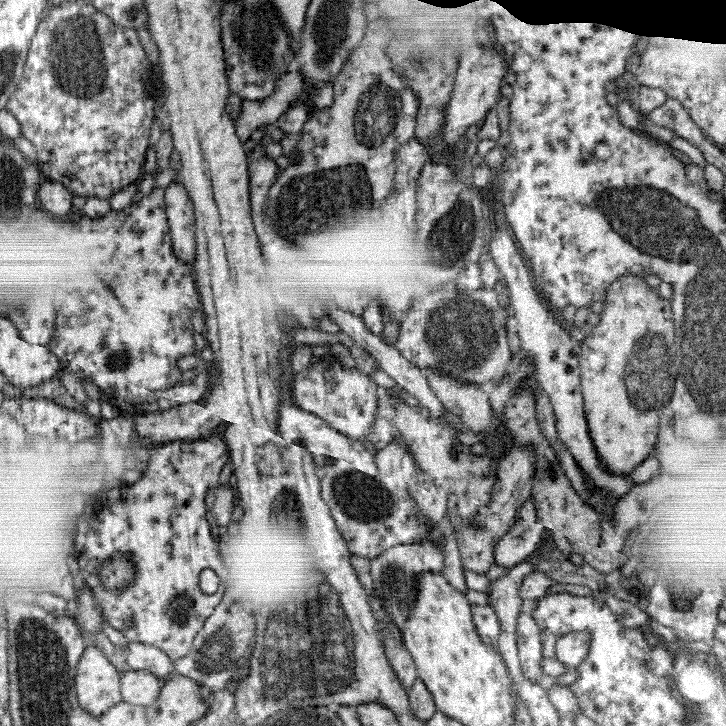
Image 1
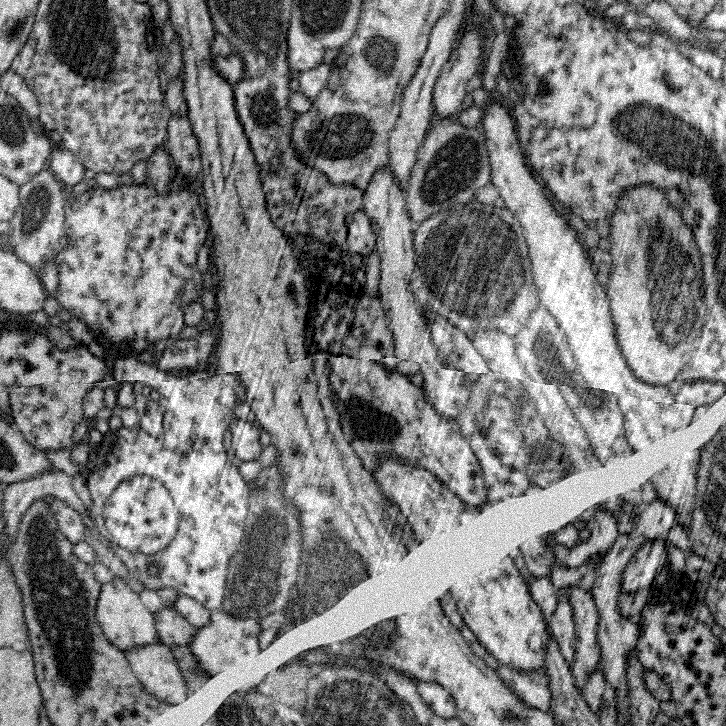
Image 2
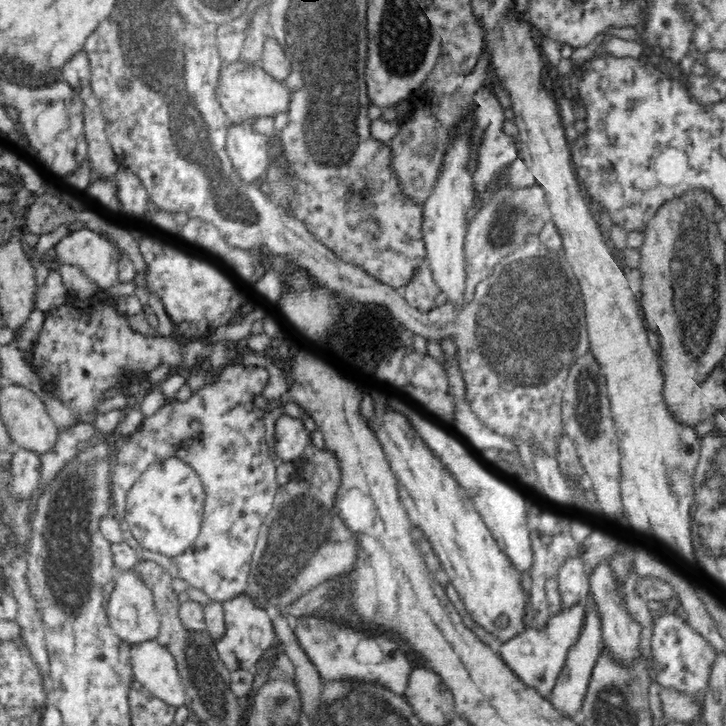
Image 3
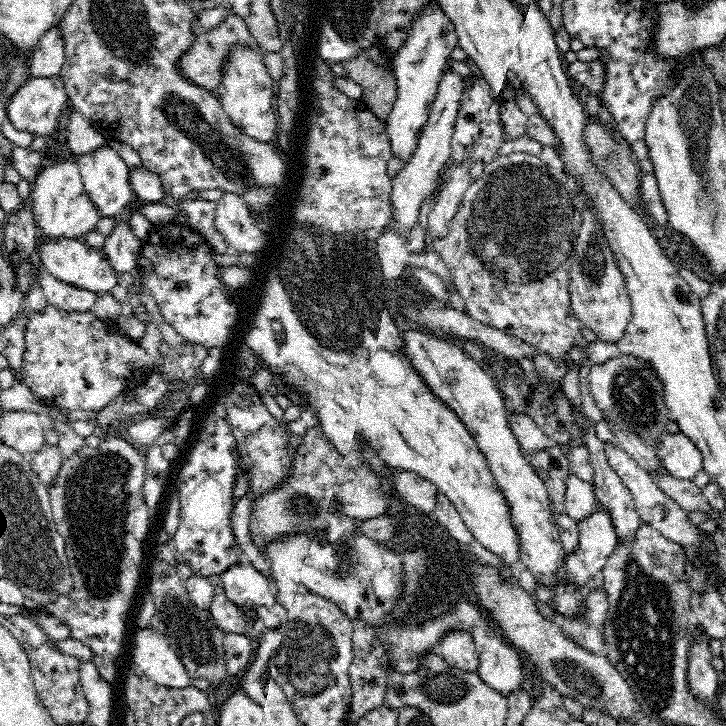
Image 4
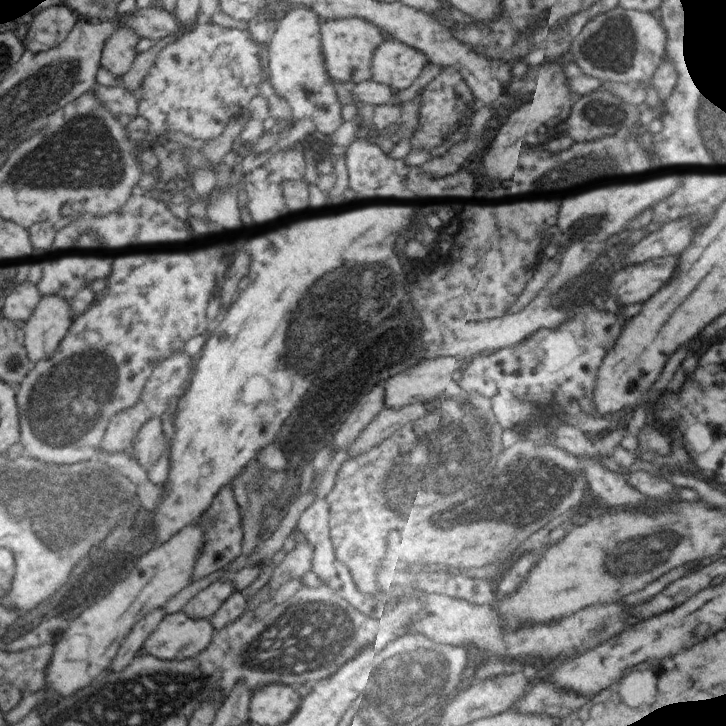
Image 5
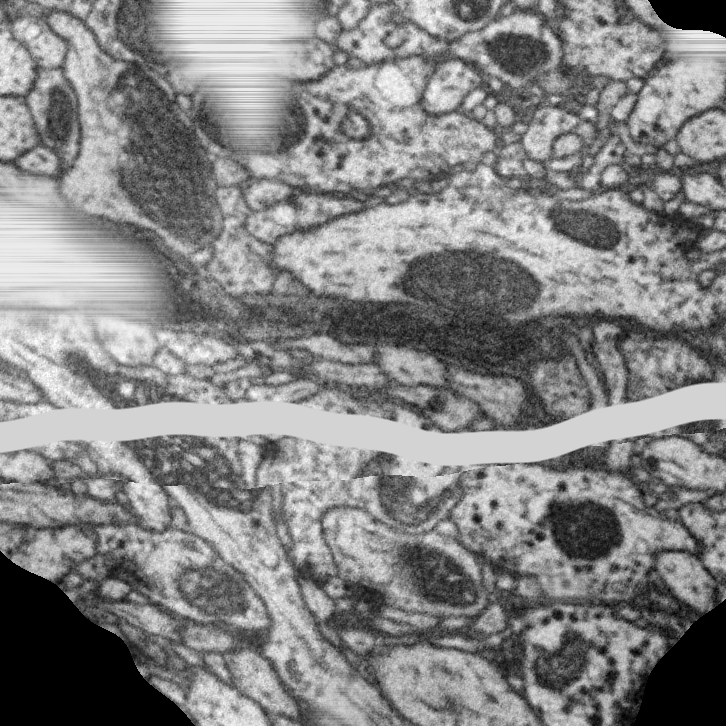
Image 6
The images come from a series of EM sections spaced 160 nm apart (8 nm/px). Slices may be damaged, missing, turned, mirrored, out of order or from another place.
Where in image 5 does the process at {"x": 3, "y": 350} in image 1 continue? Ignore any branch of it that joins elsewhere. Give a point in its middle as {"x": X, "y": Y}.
{"x": 294, "y": 64}

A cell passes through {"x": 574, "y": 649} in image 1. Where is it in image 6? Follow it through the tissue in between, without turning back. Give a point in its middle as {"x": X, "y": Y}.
{"x": 150, "y": 507}

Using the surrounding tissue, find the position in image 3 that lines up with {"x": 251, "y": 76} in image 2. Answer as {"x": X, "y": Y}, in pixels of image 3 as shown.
{"x": 320, "y": 110}

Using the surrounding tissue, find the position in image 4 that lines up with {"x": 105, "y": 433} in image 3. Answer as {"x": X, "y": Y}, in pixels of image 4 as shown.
{"x": 120, "y": 451}

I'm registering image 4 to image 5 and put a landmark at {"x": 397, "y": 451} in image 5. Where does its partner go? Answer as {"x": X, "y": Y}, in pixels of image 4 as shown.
{"x": 480, "y": 247}

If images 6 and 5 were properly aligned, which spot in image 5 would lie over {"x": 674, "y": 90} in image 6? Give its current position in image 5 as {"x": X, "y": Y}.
{"x": 301, "y": 53}

